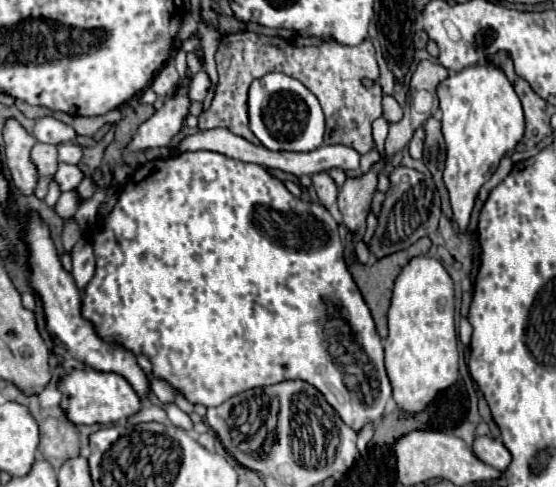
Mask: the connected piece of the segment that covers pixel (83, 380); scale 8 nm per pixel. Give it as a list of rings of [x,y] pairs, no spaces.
[[[93,368],[71,370],[59,382],[59,390],[63,392],[61,408],[67,412],[67,418],[75,424],[113,424],[135,416],[141,410],[139,394],[121,374],[113,372],[97,372]]]

